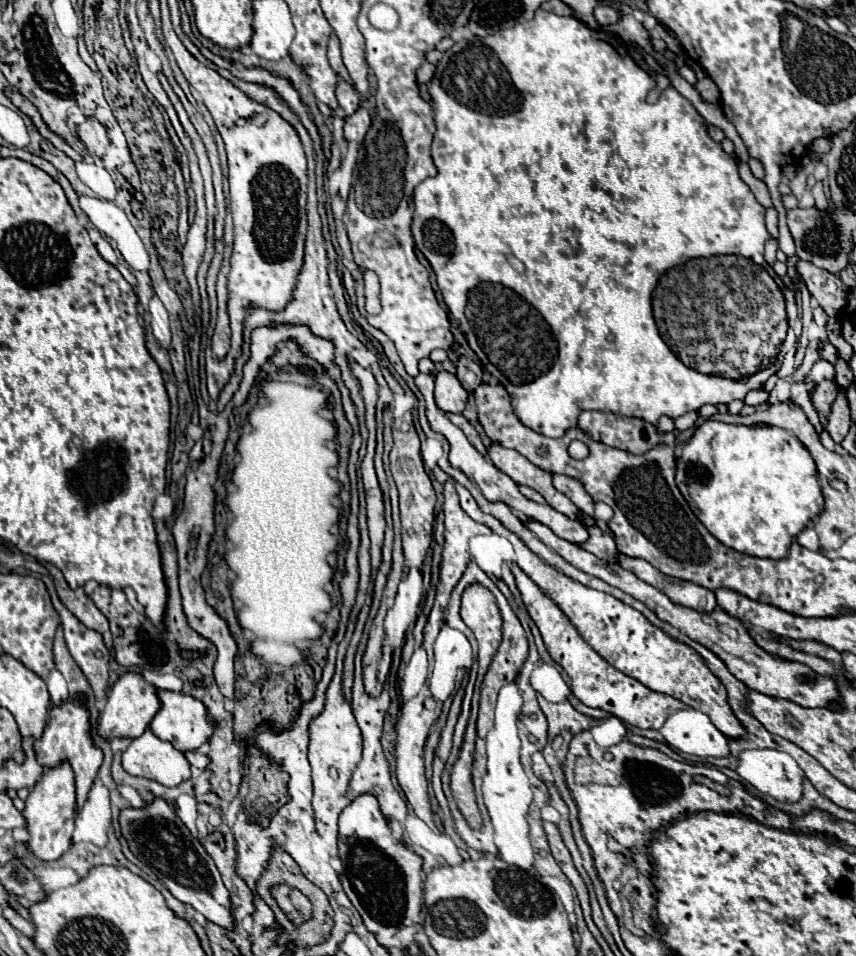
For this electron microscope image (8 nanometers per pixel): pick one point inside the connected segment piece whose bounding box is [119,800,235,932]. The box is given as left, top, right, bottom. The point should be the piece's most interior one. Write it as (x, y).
(156, 836)

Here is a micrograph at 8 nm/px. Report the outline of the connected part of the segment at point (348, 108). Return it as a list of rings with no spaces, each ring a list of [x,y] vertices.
[[[339,80],[339,84],[337,84],[337,100],[339,100],[339,106],[347,114],[351,114],[359,108],[359,96],[357,96],[353,84],[349,84],[345,80]]]

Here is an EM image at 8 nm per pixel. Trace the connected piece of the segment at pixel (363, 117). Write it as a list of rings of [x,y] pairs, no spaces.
[[[361,106],[355,114],[351,114],[351,116],[345,118],[343,130],[345,130],[345,140],[347,142],[351,142],[351,140],[357,142],[357,144],[363,142],[367,130],[371,128],[371,112],[373,112],[373,108]]]

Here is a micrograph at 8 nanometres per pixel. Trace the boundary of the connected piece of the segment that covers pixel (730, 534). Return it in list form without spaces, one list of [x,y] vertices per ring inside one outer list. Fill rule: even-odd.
[[[707,418],[683,444],[675,480],[697,518],[721,544],[757,558],[785,558],[795,536],[823,510],[823,494],[811,454],[797,436],[777,426],[741,426]]]

